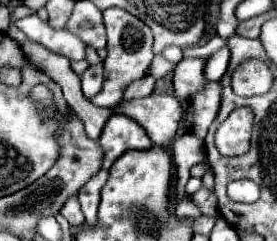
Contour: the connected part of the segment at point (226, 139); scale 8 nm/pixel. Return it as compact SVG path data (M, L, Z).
M235 108L229 118L217 128L215 144L223 156L241 156L243 146L251 144L253 130L253 110Z

